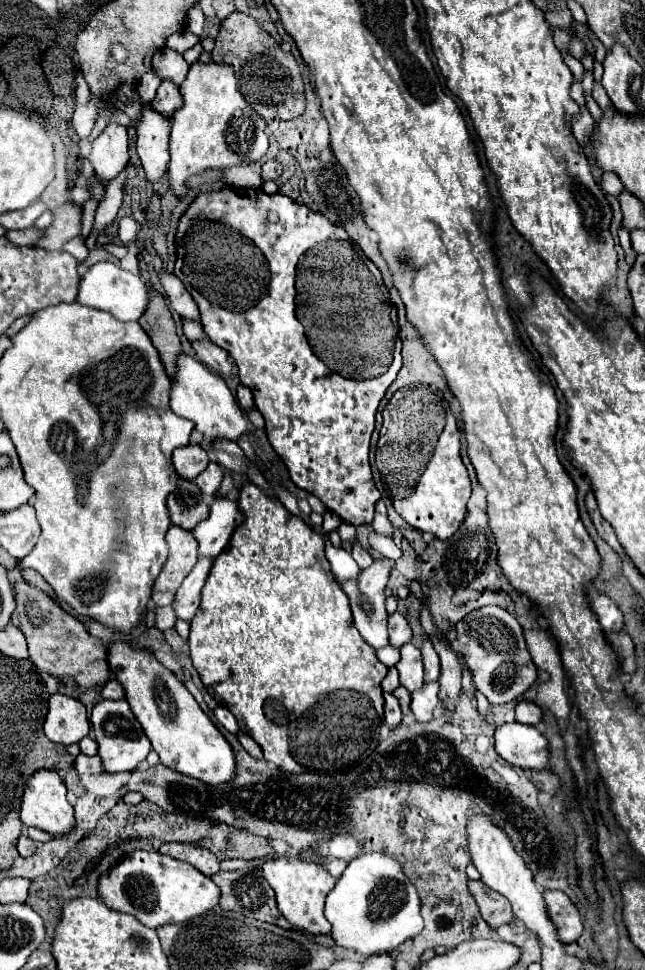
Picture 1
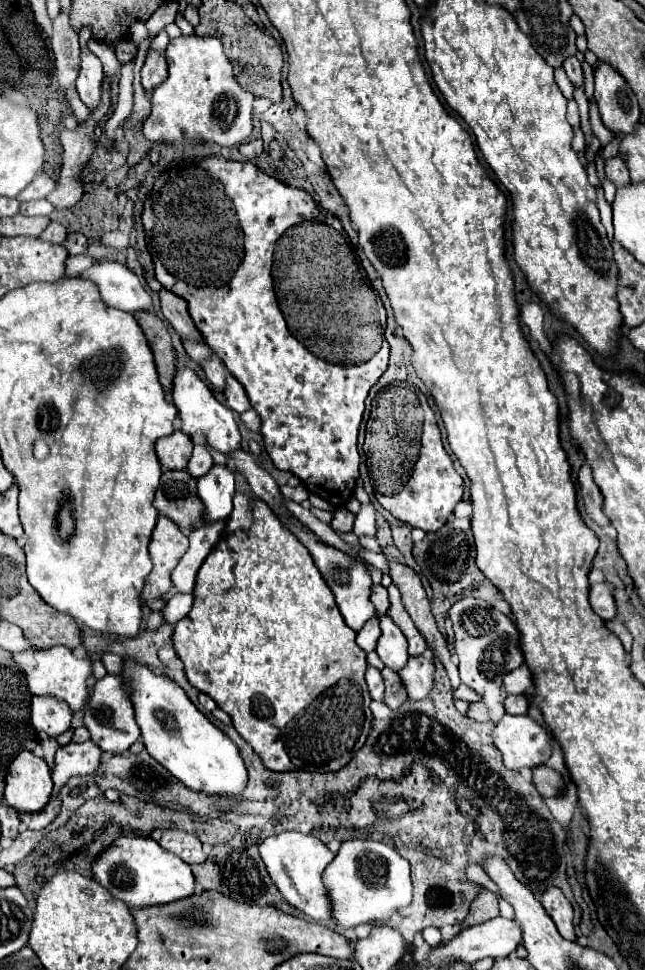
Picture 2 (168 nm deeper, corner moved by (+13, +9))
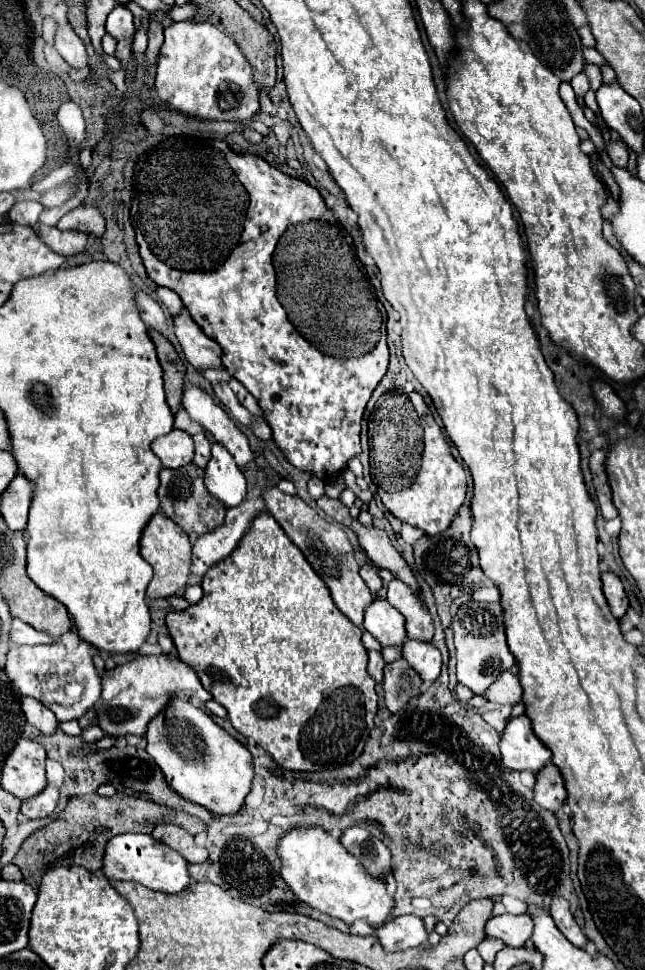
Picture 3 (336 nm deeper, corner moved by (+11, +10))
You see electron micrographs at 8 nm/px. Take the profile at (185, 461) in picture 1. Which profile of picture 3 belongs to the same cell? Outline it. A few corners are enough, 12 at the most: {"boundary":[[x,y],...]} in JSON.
{"boundary":[[173,430],[153,440],[165,468],[193,460],[193,438]]}

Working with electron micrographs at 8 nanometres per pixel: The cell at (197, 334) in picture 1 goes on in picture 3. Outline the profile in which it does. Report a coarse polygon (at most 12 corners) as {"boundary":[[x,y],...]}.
{"boundary":[[209,368],[201,372],[211,384],[229,382],[225,368]]}

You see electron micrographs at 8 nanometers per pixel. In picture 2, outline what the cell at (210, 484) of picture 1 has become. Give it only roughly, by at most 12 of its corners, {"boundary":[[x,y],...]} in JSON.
{"boundary":[[195,445],[187,471],[195,479],[213,467],[207,447]]}

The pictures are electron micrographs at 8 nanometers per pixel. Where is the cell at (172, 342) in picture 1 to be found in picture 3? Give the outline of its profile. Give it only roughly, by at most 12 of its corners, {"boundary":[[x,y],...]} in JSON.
{"boundary":[[149,330],[163,368],[167,404],[181,406],[185,366],[173,344]]}

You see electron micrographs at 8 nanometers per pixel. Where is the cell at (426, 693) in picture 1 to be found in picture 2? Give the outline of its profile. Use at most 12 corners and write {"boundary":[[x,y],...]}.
{"boundary":[[425,655],[409,657],[399,671],[409,699],[433,689],[435,665]]}

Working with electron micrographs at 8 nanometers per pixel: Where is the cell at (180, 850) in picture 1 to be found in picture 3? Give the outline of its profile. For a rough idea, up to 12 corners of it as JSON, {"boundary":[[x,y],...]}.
{"boundary":[[159,824],[153,838],[187,862],[205,862],[207,850],[175,824]]}

